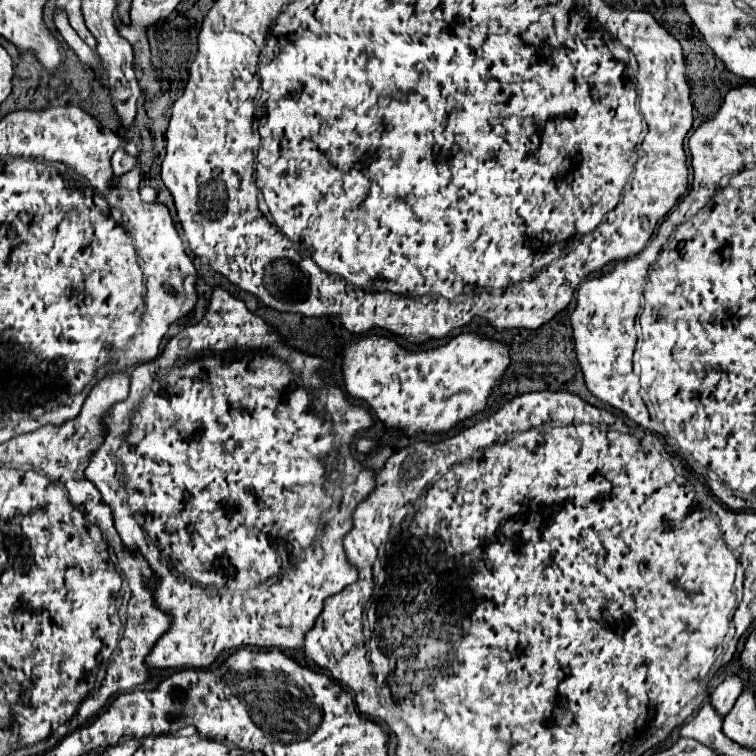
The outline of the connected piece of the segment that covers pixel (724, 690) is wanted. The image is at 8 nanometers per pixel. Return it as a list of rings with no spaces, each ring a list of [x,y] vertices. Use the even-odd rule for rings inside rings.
[[[737,674],[727,676],[723,680],[723,684],[719,684],[713,694],[711,694],[711,706],[715,708],[715,712],[719,712],[719,716],[727,716],[735,704],[735,700],[739,698],[739,694],[743,692],[741,688],[741,678]]]

